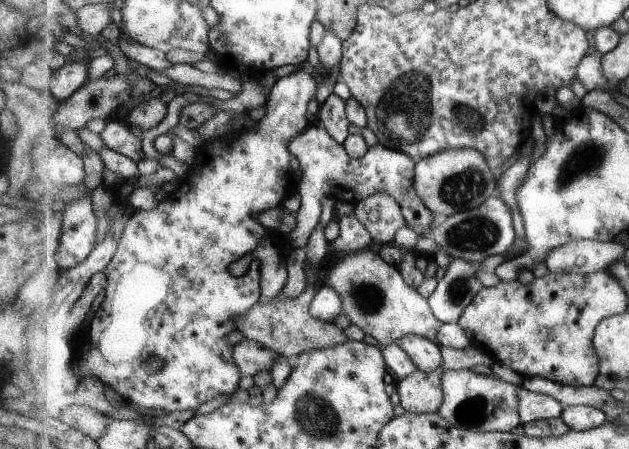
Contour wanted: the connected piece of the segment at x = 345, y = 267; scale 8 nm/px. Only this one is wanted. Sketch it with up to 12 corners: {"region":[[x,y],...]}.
{"region":[[337,252],[325,285],[383,348],[443,321],[401,267]]}

